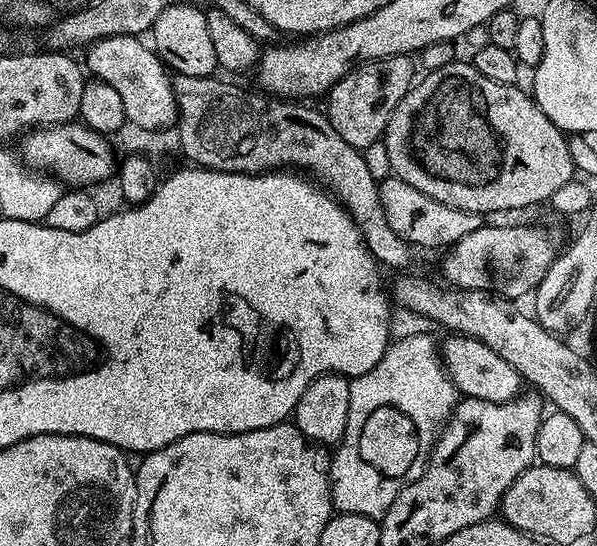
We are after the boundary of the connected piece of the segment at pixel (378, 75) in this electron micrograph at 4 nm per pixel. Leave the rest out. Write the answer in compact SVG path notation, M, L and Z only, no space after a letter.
M397 54L359 64L344 75L325 95L324 113L326 119L340 132L340 137L348 140L360 151L365 151L386 132L386 125L400 100L410 91L416 81L416 62L411 55Z

